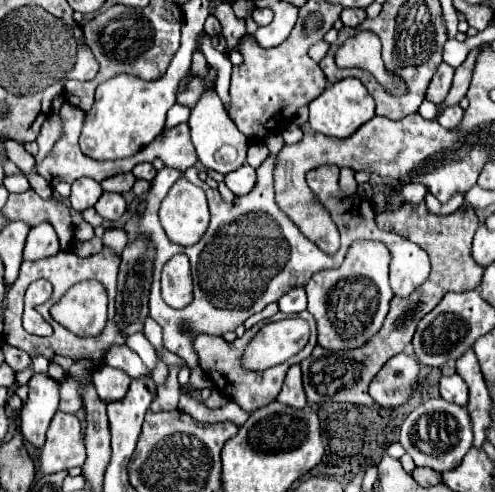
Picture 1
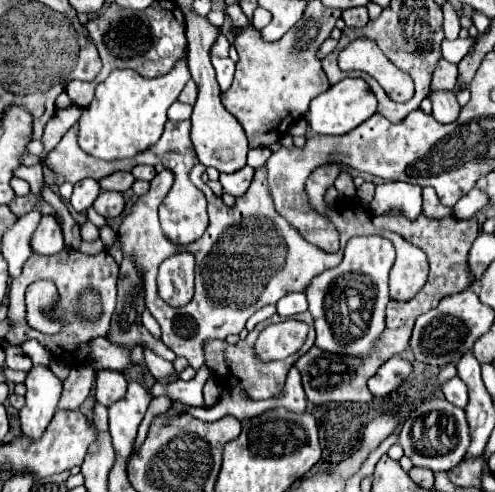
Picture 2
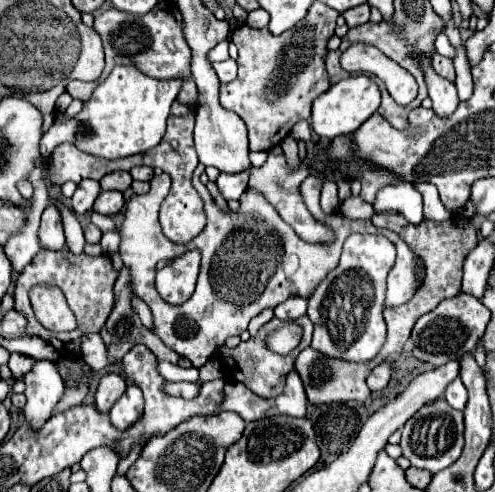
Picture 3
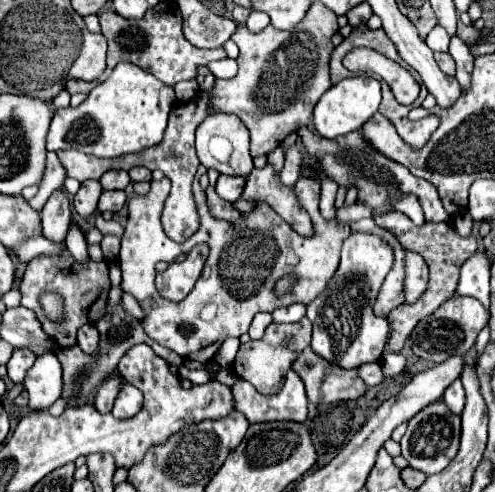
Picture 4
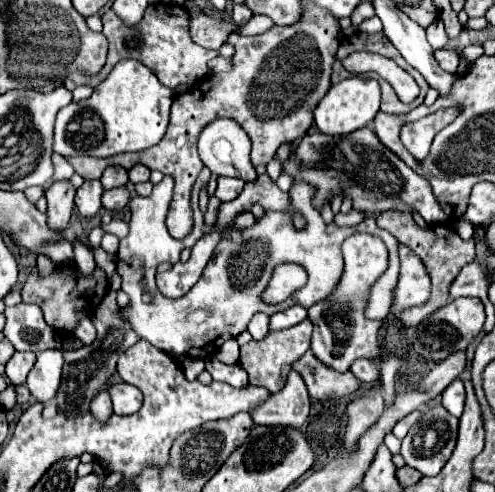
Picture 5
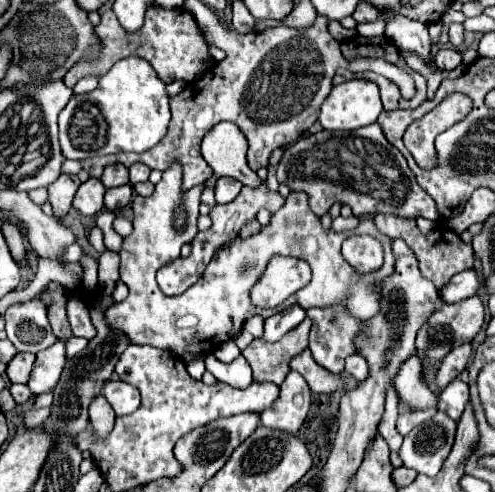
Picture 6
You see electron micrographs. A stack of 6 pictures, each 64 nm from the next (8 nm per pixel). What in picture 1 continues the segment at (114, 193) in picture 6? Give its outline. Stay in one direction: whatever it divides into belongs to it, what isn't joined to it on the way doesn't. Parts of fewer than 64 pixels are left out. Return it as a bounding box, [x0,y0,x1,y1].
[94,192,126,222]

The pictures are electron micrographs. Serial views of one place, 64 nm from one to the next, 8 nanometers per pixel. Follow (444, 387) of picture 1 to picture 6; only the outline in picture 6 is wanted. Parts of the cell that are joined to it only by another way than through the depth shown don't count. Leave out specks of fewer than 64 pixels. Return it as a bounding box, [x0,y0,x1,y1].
[438,380,468,420]

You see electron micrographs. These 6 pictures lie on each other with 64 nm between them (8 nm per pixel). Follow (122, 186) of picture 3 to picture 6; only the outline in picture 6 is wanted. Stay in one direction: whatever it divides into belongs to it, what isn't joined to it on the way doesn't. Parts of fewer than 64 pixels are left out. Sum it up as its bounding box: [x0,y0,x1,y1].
[102,164,128,188]

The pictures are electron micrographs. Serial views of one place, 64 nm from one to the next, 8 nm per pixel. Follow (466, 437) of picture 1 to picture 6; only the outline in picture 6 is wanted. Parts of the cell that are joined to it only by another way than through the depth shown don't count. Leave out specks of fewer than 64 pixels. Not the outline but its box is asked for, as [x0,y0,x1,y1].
[400,410,456,476]

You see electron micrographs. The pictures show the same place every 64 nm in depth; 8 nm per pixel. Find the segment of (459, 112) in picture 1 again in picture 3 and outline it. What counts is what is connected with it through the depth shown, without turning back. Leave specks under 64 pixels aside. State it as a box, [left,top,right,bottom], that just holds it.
[422,58,460,118]

